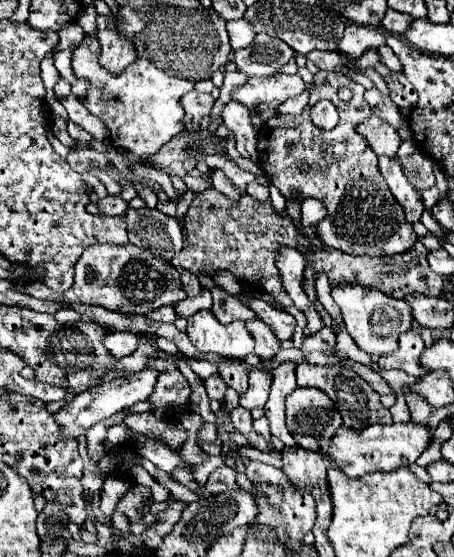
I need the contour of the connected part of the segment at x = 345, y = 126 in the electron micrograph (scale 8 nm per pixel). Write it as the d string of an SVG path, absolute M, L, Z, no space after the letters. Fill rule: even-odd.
M319 70L311 86L311 102L299 116L275 114L259 128L259 164L269 184L273 184L289 202L315 198L325 204L327 216L315 224L315 234L327 246L351 256L395 256L411 250L417 242L417 234L381 178L375 152L371 152L367 140L357 132L357 126L371 116L371 106L365 102L363 92L365 88L361 84ZM341 86L347 86L353 92L349 102L339 98L337 92ZM323 98L331 100L339 110L339 124L333 130L323 130L309 118L311 106ZM303 164L307 164L307 170L303 170Z

